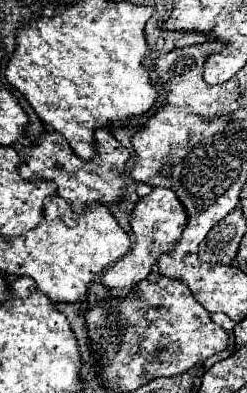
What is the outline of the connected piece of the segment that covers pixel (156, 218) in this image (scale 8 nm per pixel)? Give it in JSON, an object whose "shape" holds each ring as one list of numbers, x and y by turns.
{"shape":[[154,187,150,195,140,199,140,203,136,205,136,209,132,213,130,223,132,223,132,231,136,235,134,249,128,255,124,255,116,265,112,265,100,279,110,289,132,289,134,285,144,281,152,273,152,267,158,263,160,255,170,253,176,247,176,243,180,241,180,235,188,223,188,213,184,211,184,205,178,201,178,197,172,189]]}

